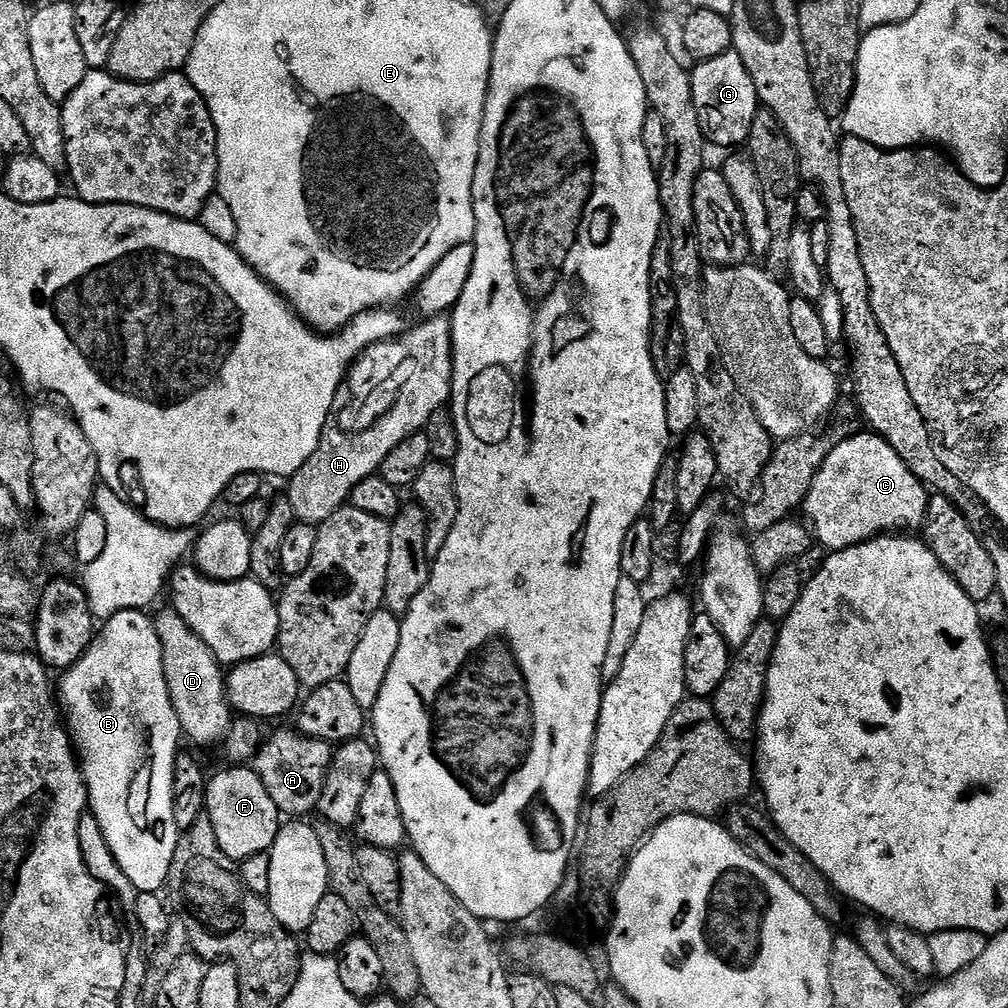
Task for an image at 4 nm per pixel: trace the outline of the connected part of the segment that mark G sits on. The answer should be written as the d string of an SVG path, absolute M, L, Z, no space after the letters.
M729 50L718 54L718 58L701 60L695 67L690 72L693 104L705 141L720 148L747 145L750 122L754 122L756 117L758 101L754 84L740 55L735 50Z

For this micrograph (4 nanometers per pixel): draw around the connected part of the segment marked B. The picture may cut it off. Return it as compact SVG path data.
M126 610L103 621L101 628L104 629L101 632L99 629L93 635L92 645L82 654L80 661L61 675L64 677L61 678L60 684L58 680L58 704L66 717L66 727L72 741L72 747L78 757L80 770L84 774L84 784L88 787L88 808L91 815L98 818L98 826L102 826L102 834L106 834L106 842L110 844L110 850L114 854L118 866L122 866L126 878L130 878L130 882L134 882L137 893L159 893L167 885L168 875L174 862L176 843L180 841L182 835L181 828L174 822L174 762L178 755L176 747L179 746L180 740L182 741L182 733L178 714L174 710L166 686L166 676L162 666L161 642L156 633L153 617L151 615L148 617L148 615L149 613L144 610Z

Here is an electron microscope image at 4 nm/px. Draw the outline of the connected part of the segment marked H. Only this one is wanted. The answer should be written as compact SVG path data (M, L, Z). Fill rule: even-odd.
M444 314L427 317L423 322L425 324L418 325L406 336L407 340L414 342L416 368L412 371L412 381L400 395L400 404L392 408L392 416L384 416L384 420L352 432L345 432L336 422L329 422L318 442L318 450L314 450L306 466L302 466L302 470L295 472L287 481L286 499L297 521L319 526L329 520L339 508L349 503L354 486L358 486L362 478L379 473L382 462L386 462L386 454L390 454L402 438L424 431L430 422L430 414L441 411L449 403L452 394L452 322Z

